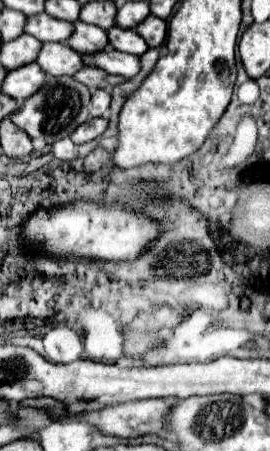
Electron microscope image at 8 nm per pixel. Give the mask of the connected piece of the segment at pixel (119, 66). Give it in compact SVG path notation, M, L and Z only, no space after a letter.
M106 48L98 54L82 56L84 64L88 66L98 66L104 68L108 74L120 74L124 78L134 78L140 72L140 56L134 54L122 54L114 48Z

